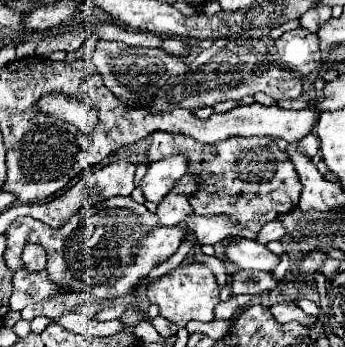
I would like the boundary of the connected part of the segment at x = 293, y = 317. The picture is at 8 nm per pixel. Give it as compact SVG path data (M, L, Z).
M292 301L276 303L276 305L272 305L272 307L270 307L270 311L272 311L274 319L276 319L276 321L280 321L280 323L298 321L298 323L302 323L302 325L310 325L312 321L316 321L316 317L306 315L306 313L304 313L296 303L292 303Z

